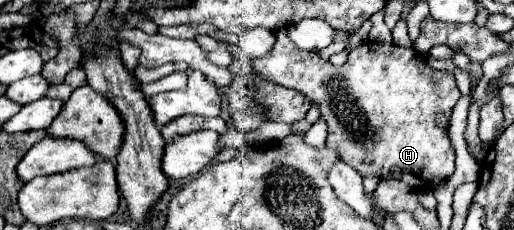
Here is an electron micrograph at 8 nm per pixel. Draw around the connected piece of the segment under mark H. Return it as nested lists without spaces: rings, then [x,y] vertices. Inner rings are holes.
[[[286,28],[276,30],[276,46],[264,56],[252,62],[254,72],[266,80],[298,90],[308,96],[310,102],[320,106],[320,114],[328,124],[326,146],[334,148],[340,158],[352,164],[360,174],[374,176],[378,180],[398,178],[410,186],[428,186],[436,180],[446,180],[454,172],[454,148],[448,134],[436,124],[436,116],[450,116],[460,98],[456,78],[450,72],[434,70],[424,58],[418,58],[412,48],[400,48],[396,44],[364,42],[350,50],[344,66],[332,66],[324,62],[316,52],[300,50],[286,34]]]

